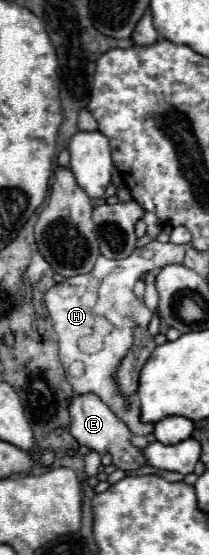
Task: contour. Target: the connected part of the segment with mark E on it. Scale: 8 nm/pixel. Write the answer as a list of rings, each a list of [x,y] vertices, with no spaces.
[[[75,394],[71,398],[71,408],[69,408],[69,416],[71,416],[71,424],[69,424],[69,432],[71,436],[91,448],[97,450],[99,454],[109,452],[113,456],[113,464],[119,470],[139,470],[141,466],[145,466],[145,458],[141,456],[139,448],[133,446],[131,438],[131,430],[127,428],[127,424],[123,424],[123,420],[119,420],[119,416],[115,416],[115,412],[111,412],[111,408],[107,408],[107,404],[103,404],[103,400],[99,400],[99,396],[95,394]]]

